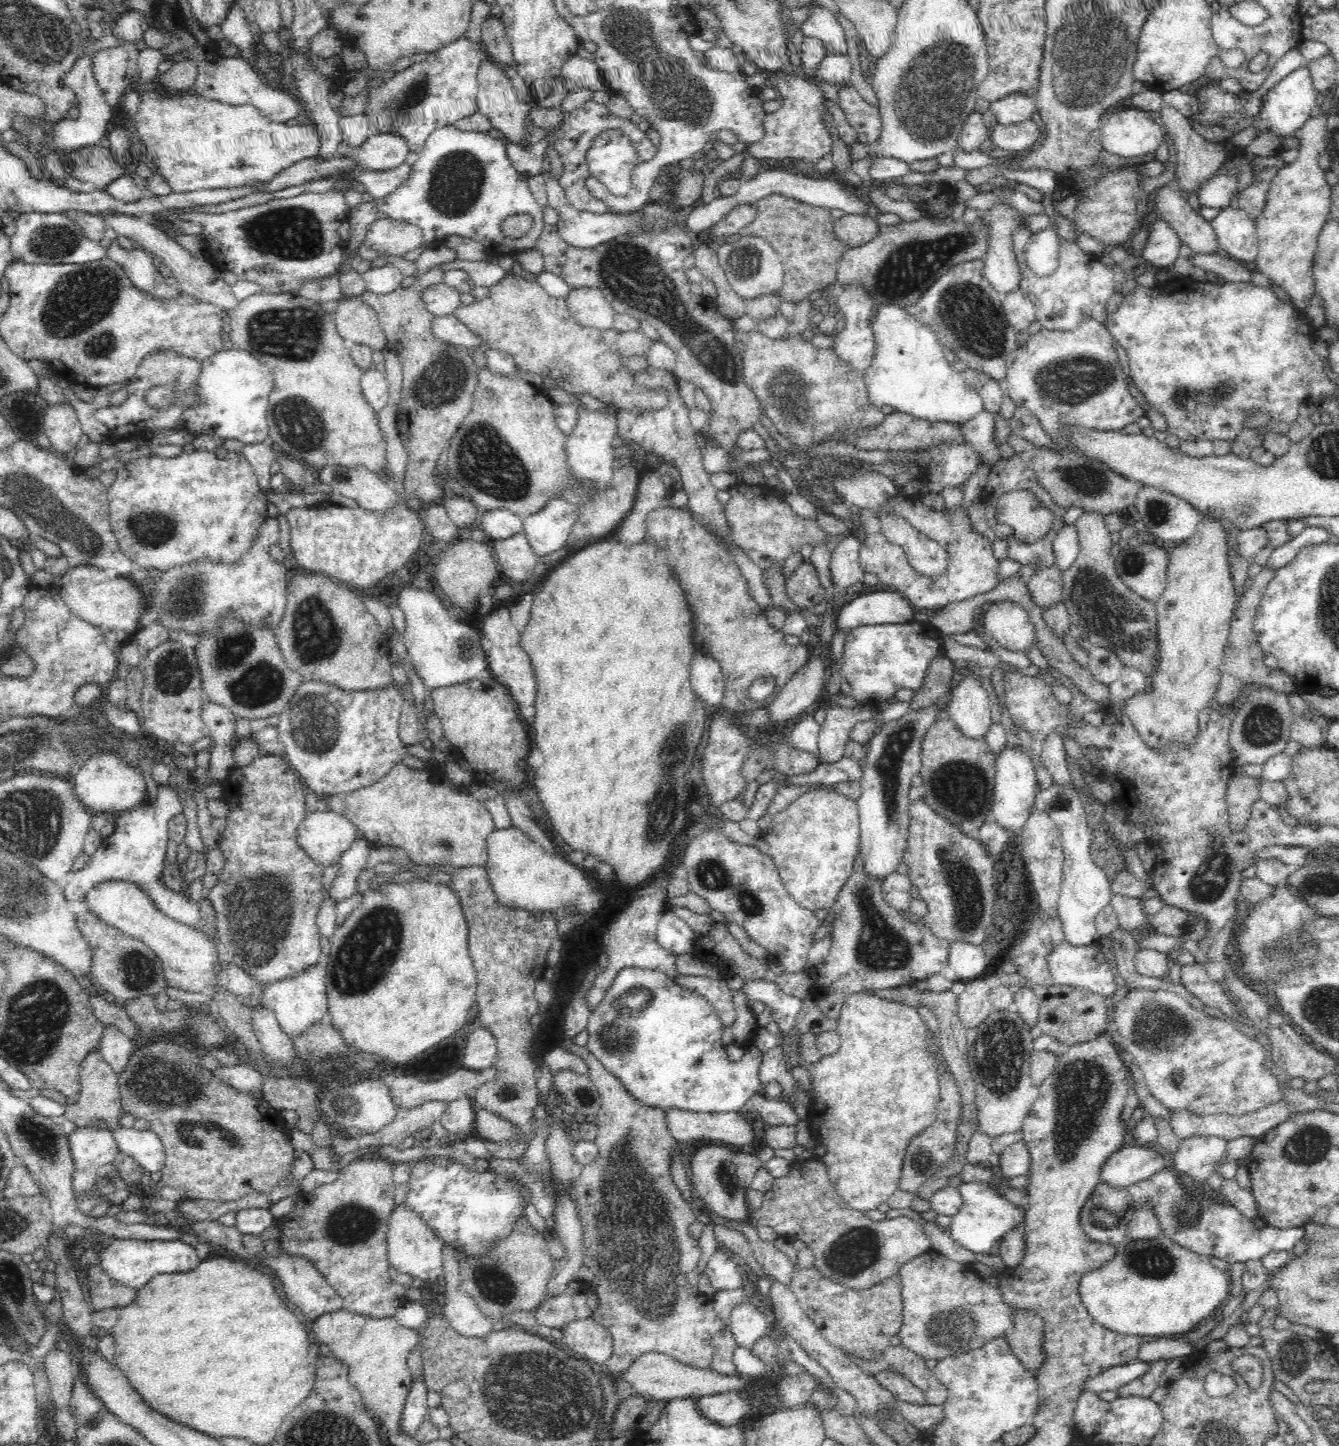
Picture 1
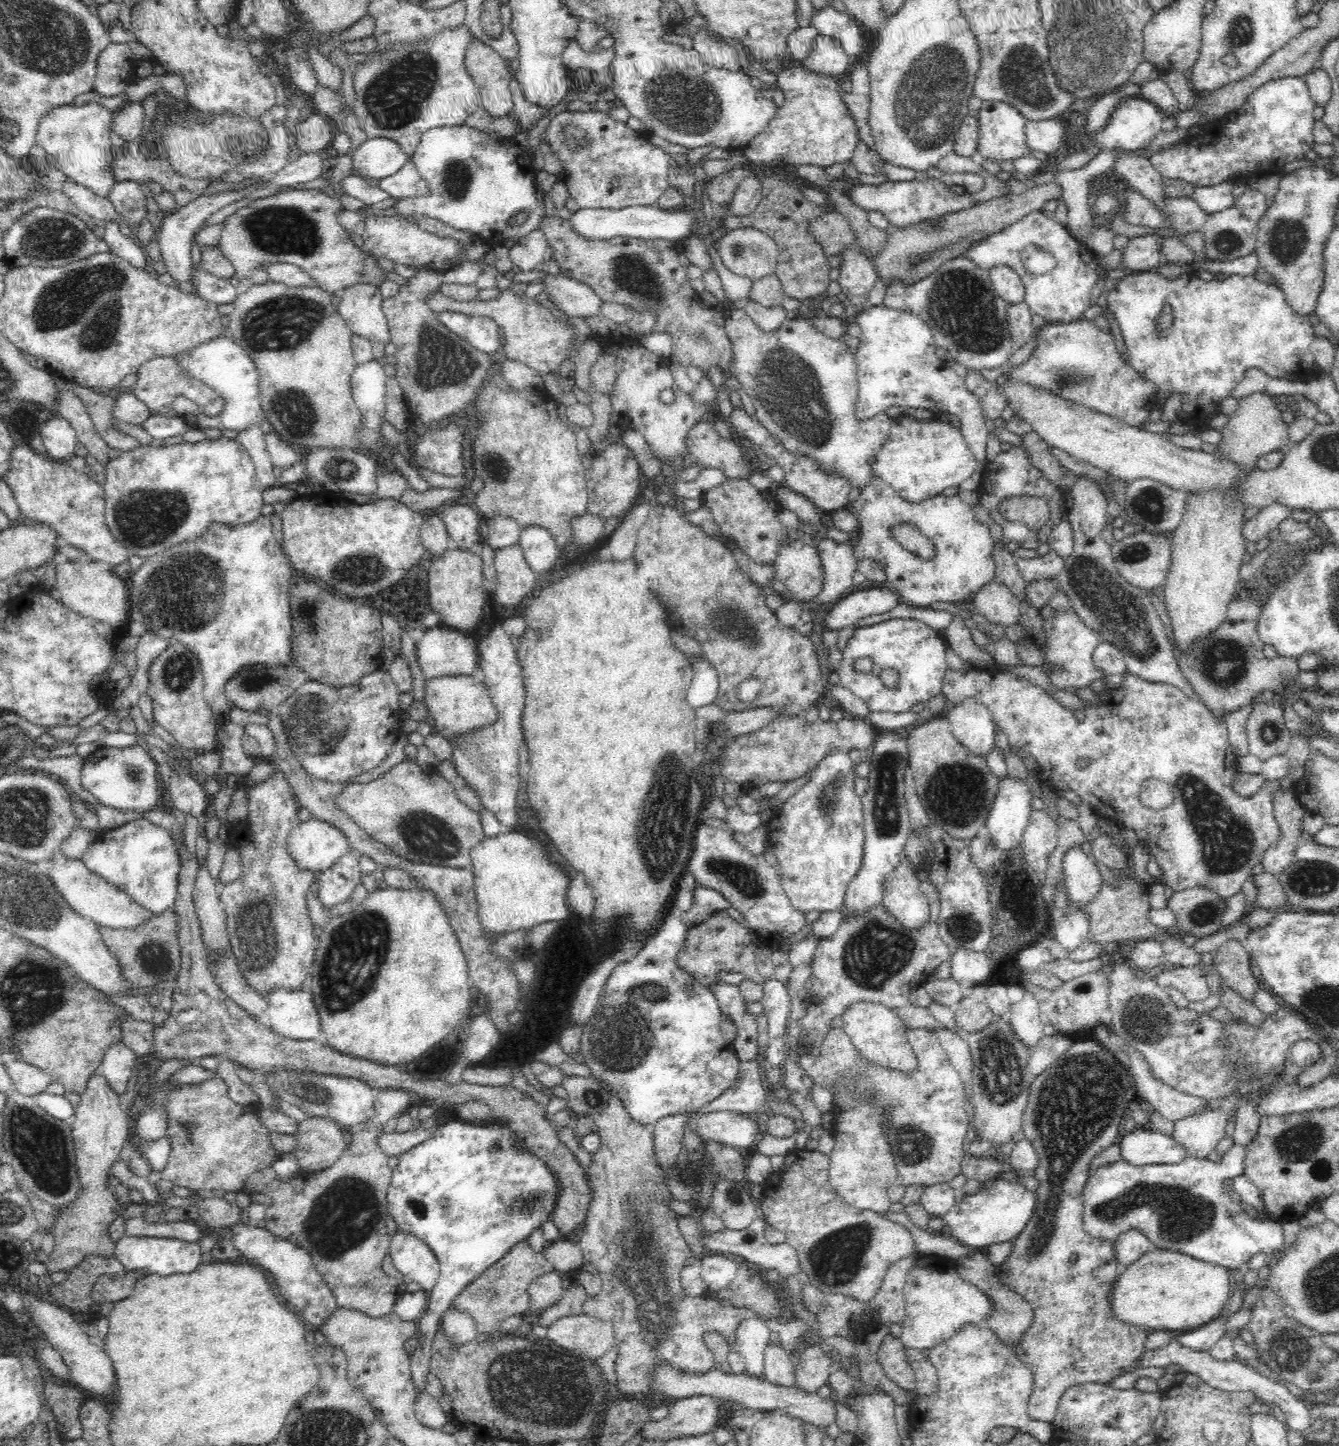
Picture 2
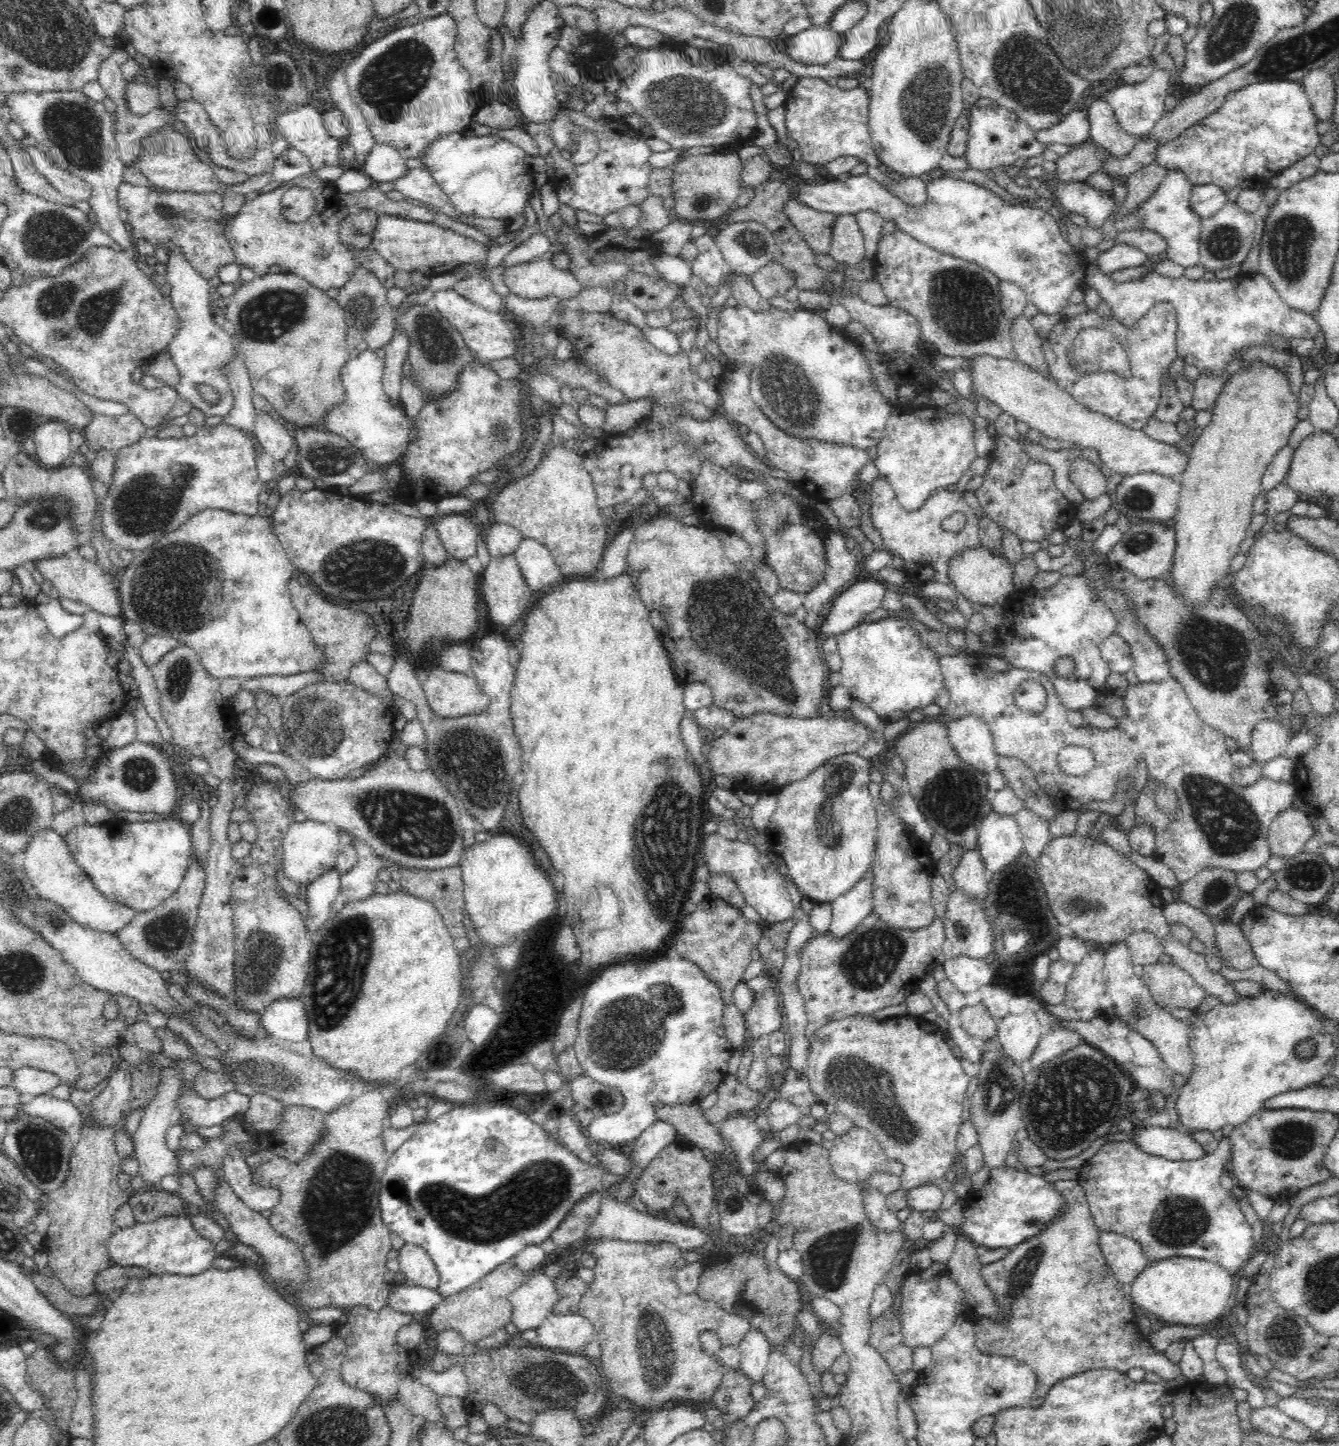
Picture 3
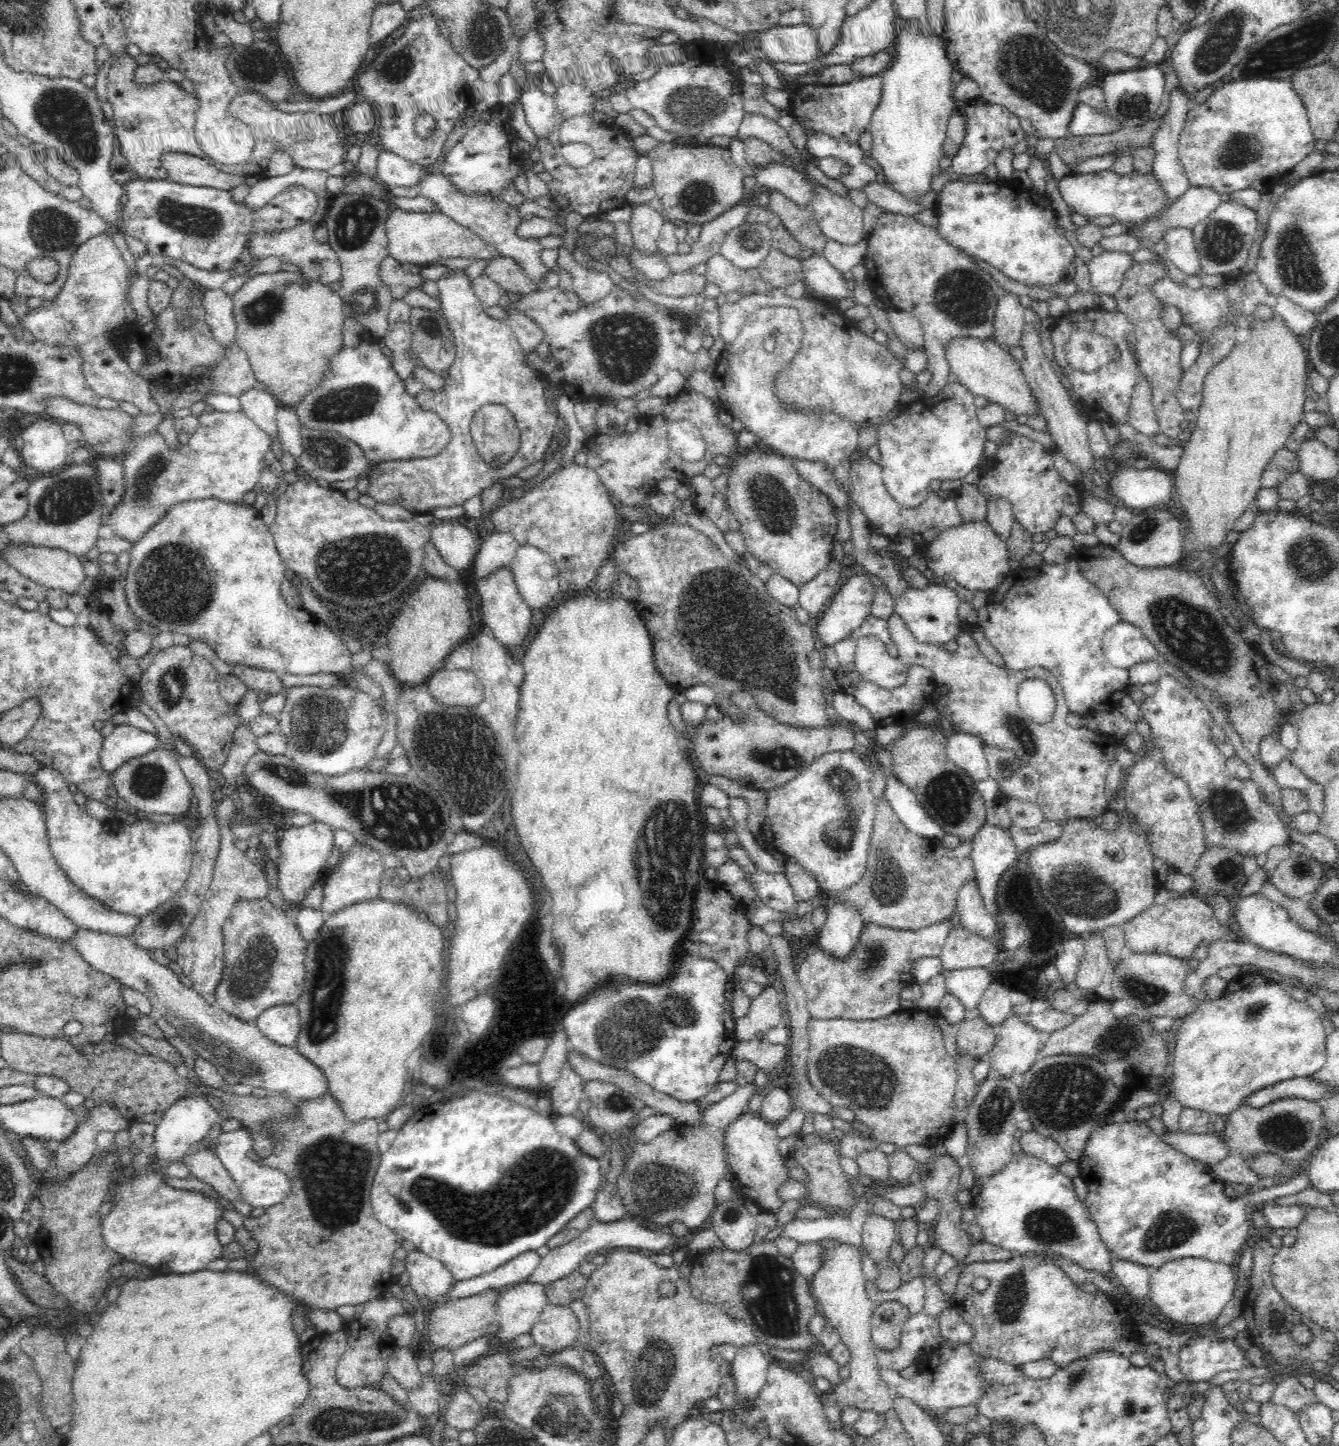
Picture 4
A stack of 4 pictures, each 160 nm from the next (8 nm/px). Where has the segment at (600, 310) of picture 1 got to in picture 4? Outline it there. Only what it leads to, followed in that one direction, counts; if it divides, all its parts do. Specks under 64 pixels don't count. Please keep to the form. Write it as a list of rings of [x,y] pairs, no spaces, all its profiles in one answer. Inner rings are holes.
[[[502,256],[490,258],[483,274],[488,275],[497,282],[508,294],[524,296],[530,292],[548,290],[558,287],[560,274],[554,270],[546,273],[541,281],[532,281],[526,271],[522,271],[522,265],[514,259]]]

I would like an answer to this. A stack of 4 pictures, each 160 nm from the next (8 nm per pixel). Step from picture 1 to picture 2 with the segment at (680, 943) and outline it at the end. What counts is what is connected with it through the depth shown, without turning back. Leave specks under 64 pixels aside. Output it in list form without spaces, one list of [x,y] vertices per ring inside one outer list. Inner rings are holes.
[[[675,909],[666,912],[662,917],[662,922],[654,930],[651,936],[647,939],[644,948],[640,950],[639,954],[629,962],[622,962],[616,966],[616,969],[608,976],[602,992],[600,992],[600,1000],[596,1006],[594,1014],[585,1022],[582,1032],[581,1053],[583,1060],[590,1068],[590,1071],[604,1083],[616,1089],[616,1093],[620,1095],[625,1110],[632,1117],[632,1121],[642,1123],[654,1127],[655,1122],[666,1116],[684,1115],[698,1111],[700,1108],[707,1106],[713,1102],[714,1098],[718,1098],[720,1094],[724,1094],[724,1090],[728,1090],[730,1086],[736,1084],[738,1074],[740,1072],[740,1065],[743,1062],[735,1053],[735,1048],[728,1043],[722,1032],[720,1031],[720,1007],[719,1000],[708,986],[698,982],[692,975],[688,975],[684,969],[676,965],[676,958],[679,954],[680,946],[686,942],[686,932],[688,932],[689,925],[684,923],[681,914]]]

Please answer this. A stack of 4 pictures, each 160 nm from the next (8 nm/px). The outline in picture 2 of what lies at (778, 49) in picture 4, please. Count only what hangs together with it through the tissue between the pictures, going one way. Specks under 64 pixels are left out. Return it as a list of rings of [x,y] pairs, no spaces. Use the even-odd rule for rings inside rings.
[[[818,34],[812,42],[812,52],[800,63],[808,71],[842,79],[849,70],[850,59],[832,37]]]

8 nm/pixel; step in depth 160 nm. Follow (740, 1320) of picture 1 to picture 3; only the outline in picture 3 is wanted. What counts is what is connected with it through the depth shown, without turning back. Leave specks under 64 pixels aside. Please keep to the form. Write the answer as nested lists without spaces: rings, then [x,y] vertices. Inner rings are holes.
[[[751,1328],[738,1348],[741,1354],[739,1370],[750,1382],[763,1382],[772,1349],[766,1336]]]

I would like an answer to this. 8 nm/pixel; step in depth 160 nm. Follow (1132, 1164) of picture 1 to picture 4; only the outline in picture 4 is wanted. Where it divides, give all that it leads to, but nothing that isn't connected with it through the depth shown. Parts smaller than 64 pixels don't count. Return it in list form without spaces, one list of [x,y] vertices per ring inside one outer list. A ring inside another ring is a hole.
[[[1166,1131],[1160,1136],[1170,1148],[1181,1152],[1189,1159],[1199,1160],[1200,1162],[1214,1166],[1220,1160],[1228,1156],[1228,1147],[1221,1135],[1213,1134],[1194,1134],[1178,1131]]]

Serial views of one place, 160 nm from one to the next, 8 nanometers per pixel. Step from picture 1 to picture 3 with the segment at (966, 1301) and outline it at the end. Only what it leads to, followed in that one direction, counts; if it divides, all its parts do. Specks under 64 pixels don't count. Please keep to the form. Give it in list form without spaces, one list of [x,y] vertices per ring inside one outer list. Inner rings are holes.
[[[911,1269],[899,1288],[902,1293],[901,1326],[904,1345],[912,1350],[934,1346],[950,1331],[957,1318],[969,1311],[967,1305],[964,1305],[965,1293],[951,1275],[939,1273],[930,1280],[924,1280],[920,1273],[919,1270]]]

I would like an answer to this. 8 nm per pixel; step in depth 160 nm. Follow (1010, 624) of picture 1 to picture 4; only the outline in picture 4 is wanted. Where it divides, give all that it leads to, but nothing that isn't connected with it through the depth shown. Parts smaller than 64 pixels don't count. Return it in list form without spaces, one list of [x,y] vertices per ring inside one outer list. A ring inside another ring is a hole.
[[[963,520],[958,526],[948,526],[942,530],[928,548],[924,550],[928,568],[938,579],[956,580],[972,592],[992,592],[1012,571],[1010,570],[1009,550],[1006,541],[1002,540],[988,522],[968,522]]]

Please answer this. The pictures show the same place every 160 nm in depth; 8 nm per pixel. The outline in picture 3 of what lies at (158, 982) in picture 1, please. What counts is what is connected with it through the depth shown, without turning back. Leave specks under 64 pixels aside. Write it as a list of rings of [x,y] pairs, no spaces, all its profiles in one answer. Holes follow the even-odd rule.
[[[192,856],[192,862],[184,875],[183,882],[170,899],[160,903],[156,908],[137,912],[124,928],[114,933],[137,962],[144,963],[158,973],[171,973],[176,970],[184,972],[199,904],[206,888],[206,865],[207,861],[196,861],[196,857]]]

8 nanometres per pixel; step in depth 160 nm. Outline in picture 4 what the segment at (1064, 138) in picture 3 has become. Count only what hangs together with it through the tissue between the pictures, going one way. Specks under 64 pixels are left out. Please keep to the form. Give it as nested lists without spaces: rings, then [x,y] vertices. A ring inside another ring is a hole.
[[[1080,103],[1073,112],[1068,135],[1091,136],[1104,133],[1111,133],[1124,126],[1116,122],[1107,112],[1098,112],[1090,105]]]

